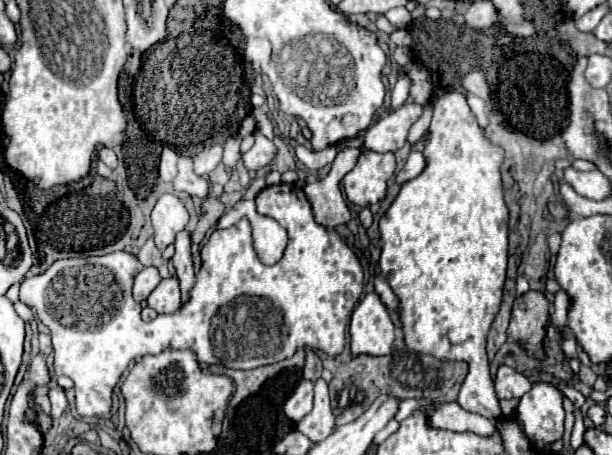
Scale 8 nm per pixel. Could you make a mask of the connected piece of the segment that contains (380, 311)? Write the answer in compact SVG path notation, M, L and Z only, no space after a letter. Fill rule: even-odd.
M367 293L351 317L351 353L389 355L395 339L395 325L379 295Z

